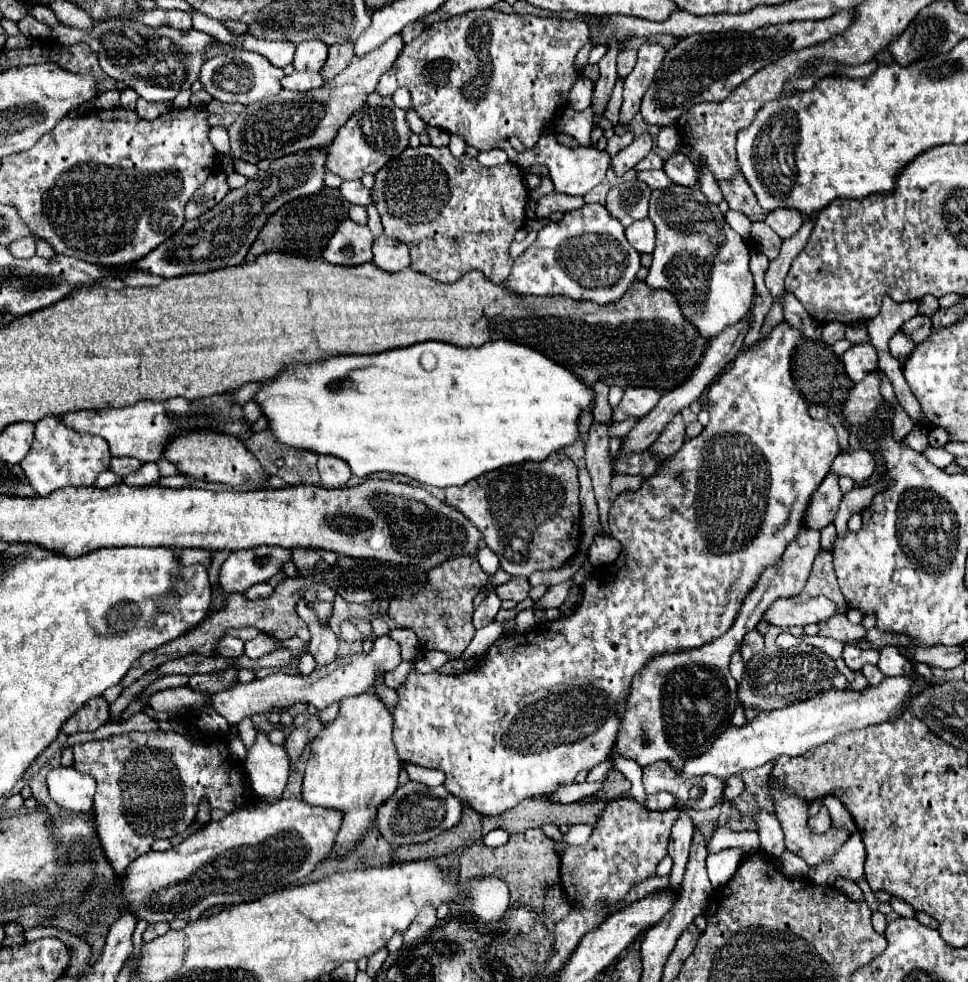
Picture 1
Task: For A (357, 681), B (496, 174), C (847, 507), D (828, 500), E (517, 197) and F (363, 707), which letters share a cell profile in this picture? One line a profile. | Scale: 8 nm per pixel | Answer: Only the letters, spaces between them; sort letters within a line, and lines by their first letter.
A
B E
C
D
F

